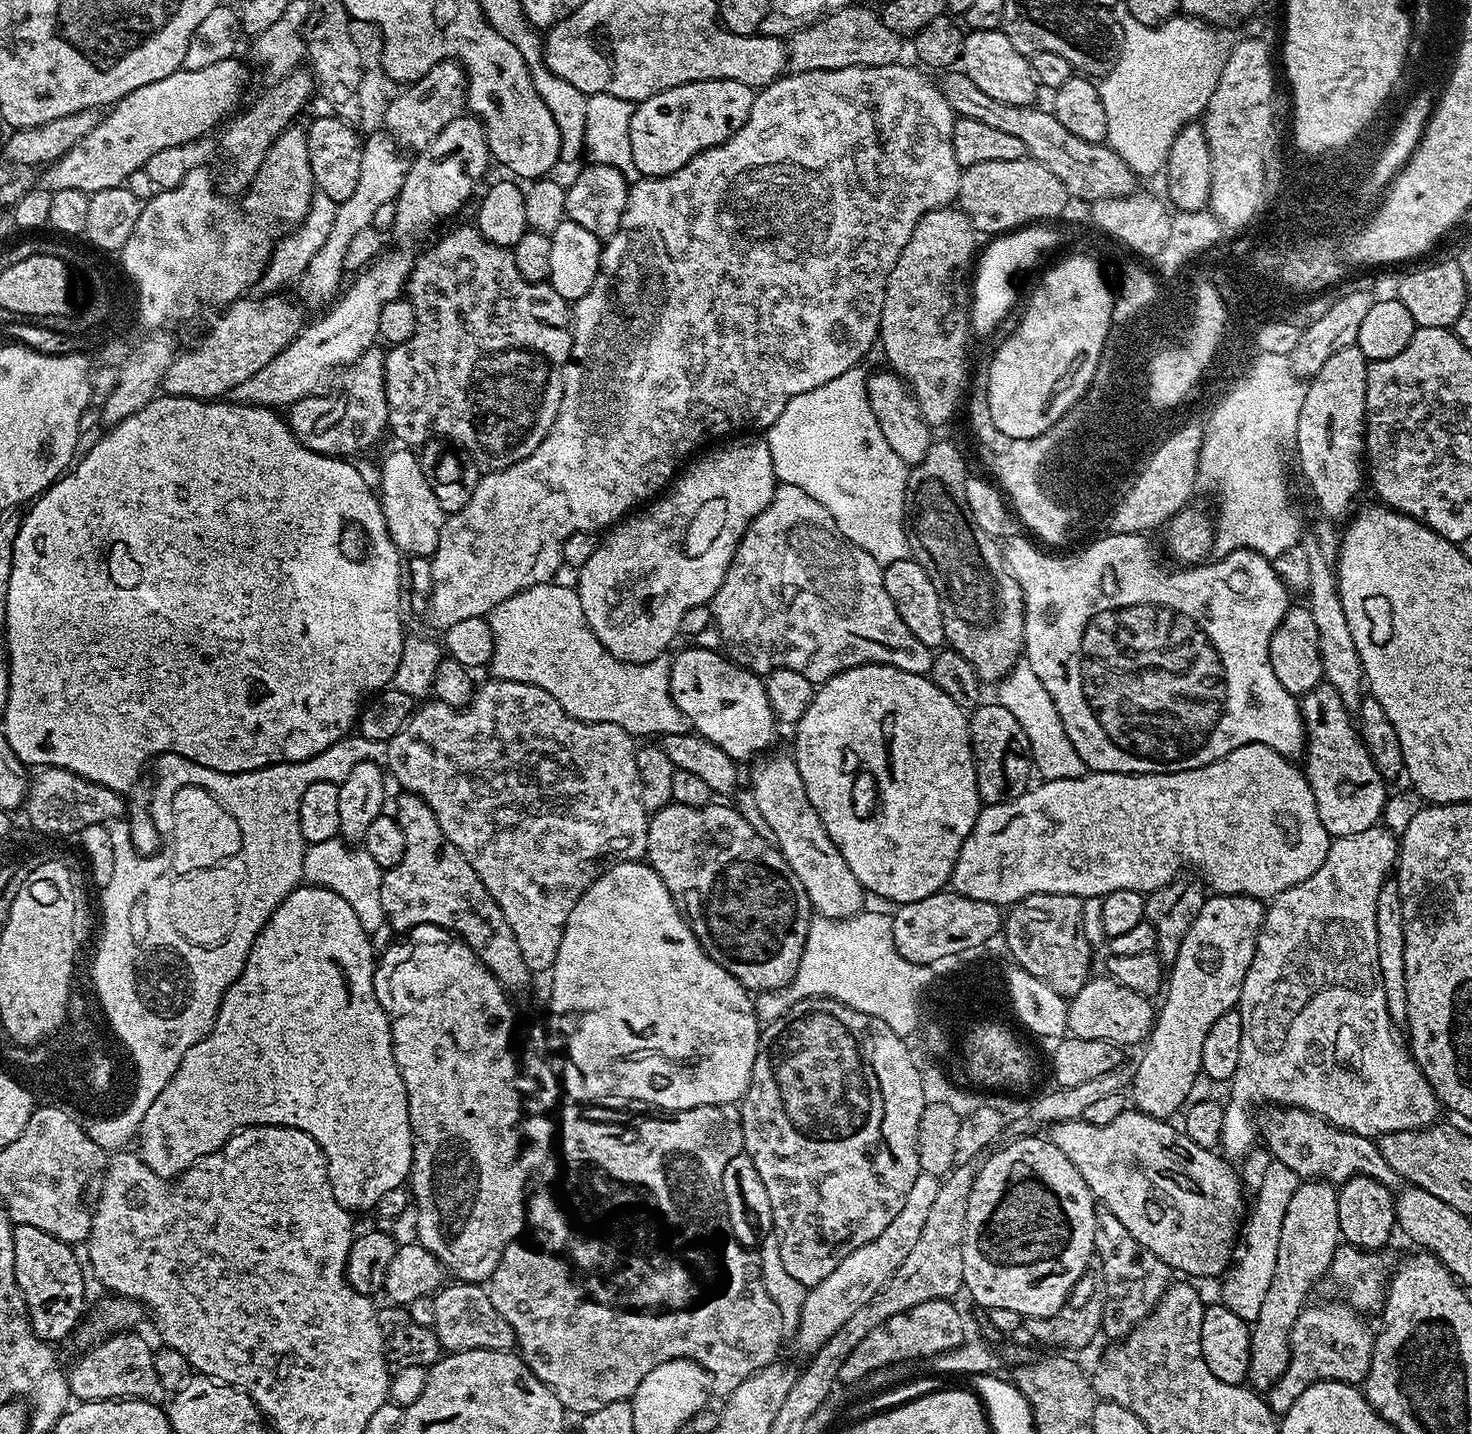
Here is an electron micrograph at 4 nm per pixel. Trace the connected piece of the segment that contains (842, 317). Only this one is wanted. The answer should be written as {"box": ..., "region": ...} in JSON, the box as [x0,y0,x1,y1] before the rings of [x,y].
{"box":[430,62,962,629],"region":[[[897,62],[886,66],[870,66],[869,68],[814,70],[813,72],[785,74],[773,84],[767,84],[765,88],[759,89],[753,95],[750,114],[746,118],[746,122],[726,142],[722,142],[713,148],[707,148],[705,152],[698,153],[694,158],[690,158],[690,162],[686,162],[686,166],[674,170],[668,176],[646,176],[637,179],[629,187],[626,210],[622,214],[622,226],[618,226],[618,234],[610,237],[601,247],[600,273],[594,278],[594,286],[590,286],[588,293],[581,300],[577,300],[571,305],[572,355],[568,357],[568,365],[564,367],[562,402],[560,403],[558,414],[554,418],[554,426],[550,426],[546,438],[542,438],[540,445],[529,456],[522,458],[522,462],[512,464],[509,468],[485,471],[481,475],[470,502],[466,502],[466,506],[462,510],[449,515],[441,526],[436,552],[430,557],[433,574],[433,590],[430,595],[430,602],[432,602],[432,620],[437,624],[437,629],[449,628],[454,626],[454,622],[463,622],[466,618],[487,617],[492,609],[496,608],[506,598],[510,598],[535,584],[549,583],[553,579],[555,571],[564,562],[562,546],[566,542],[566,538],[570,538],[570,534],[575,532],[596,532],[604,527],[604,529],[607,529],[613,522],[627,517],[637,506],[651,501],[653,497],[663,493],[669,487],[670,481],[677,475],[678,469],[697,451],[695,448],[699,444],[704,444],[707,440],[714,439],[715,436],[728,438],[731,437],[728,436],[731,432],[744,432],[747,428],[767,430],[779,418],[782,410],[786,410],[790,398],[794,398],[798,394],[806,394],[810,390],[814,390],[818,386],[838,378],[838,374],[846,374],[846,370],[855,368],[861,363],[860,359],[871,350],[872,344],[874,348],[880,334],[882,302],[886,298],[886,282],[890,278],[890,270],[894,270],[894,262],[898,262],[906,242],[910,242],[910,234],[914,234],[920,219],[934,210],[949,207],[955,201],[962,171],[960,163],[954,158],[954,146],[952,145],[952,131],[956,125],[957,117],[954,115],[951,106],[946,102],[946,98],[941,94],[939,85],[928,78],[929,73],[919,67],[916,67],[917,69],[911,68],[910,65],[904,63]]]}

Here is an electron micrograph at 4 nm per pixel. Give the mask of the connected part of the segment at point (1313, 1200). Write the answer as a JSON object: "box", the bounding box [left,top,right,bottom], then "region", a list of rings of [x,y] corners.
{"box":[1247,1180,1342,1390],"region":[[[1304,1180],[1298,1190],[1294,1190],[1290,1206],[1286,1206],[1286,1218],[1282,1218],[1282,1239],[1278,1241],[1278,1262],[1274,1262],[1274,1278],[1270,1278],[1270,1290],[1266,1290],[1266,1298],[1262,1302],[1262,1310],[1258,1310],[1258,1318],[1250,1324],[1252,1337],[1247,1383],[1253,1389],[1267,1390],[1274,1382],[1278,1382],[1288,1365],[1288,1343],[1294,1322],[1298,1322],[1298,1314],[1309,1303],[1308,1295],[1311,1294],[1312,1287],[1323,1276],[1325,1279],[1329,1275],[1336,1249],[1342,1243],[1336,1194],[1337,1189],[1327,1180]]]}

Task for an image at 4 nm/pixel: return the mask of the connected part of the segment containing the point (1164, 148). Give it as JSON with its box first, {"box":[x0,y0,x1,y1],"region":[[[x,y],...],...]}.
{"box":[1098,10,1221,178],"region":[[[1120,10],[1116,12],[1116,21],[1122,26],[1122,34],[1124,41],[1120,47],[1120,57],[1116,65],[1109,70],[1107,76],[1099,81],[1098,87],[1100,90],[1100,97],[1102,98],[1102,106],[1106,110],[1106,126],[1108,127],[1108,135],[1106,143],[1109,148],[1113,148],[1115,152],[1122,158],[1122,162],[1126,162],[1126,166],[1130,166],[1130,170],[1136,173],[1137,177],[1144,178],[1144,176],[1152,176],[1156,171],[1163,169],[1168,163],[1168,155],[1170,154],[1170,146],[1174,142],[1174,138],[1186,125],[1193,123],[1197,119],[1196,116],[1196,96],[1203,97],[1204,92],[1204,64],[1212,64],[1221,55],[1220,40],[1216,37],[1217,29],[1213,25],[1203,21],[1197,20],[1195,16],[1185,16],[1177,14],[1169,16],[1166,20],[1161,20],[1159,24],[1153,26],[1150,24],[1143,24],[1138,22],[1138,18],[1134,18],[1127,10]]]}

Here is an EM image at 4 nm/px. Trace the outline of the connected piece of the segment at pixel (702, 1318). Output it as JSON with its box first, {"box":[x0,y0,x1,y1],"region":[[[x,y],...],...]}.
{"box":[486,1102,786,1414],"region":[[[572,1102],[565,1103],[563,1108],[558,1116],[560,1165],[537,1188],[535,1185],[531,1189],[526,1200],[526,1235],[512,1240],[510,1246],[506,1246],[492,1279],[486,1284],[494,1310],[498,1310],[498,1314],[502,1314],[502,1318],[506,1318],[514,1330],[515,1347],[520,1359],[556,1395],[565,1410],[577,1414],[602,1410],[602,1406],[610,1406],[610,1402],[628,1400],[638,1390],[642,1378],[650,1374],[650,1370],[671,1360],[692,1360],[699,1364],[708,1373],[711,1387],[715,1391],[717,1388],[721,1394],[742,1386],[750,1374],[762,1370],[781,1355],[780,1339],[785,1339],[786,1333],[782,1314],[778,1314],[778,1306],[774,1306],[774,1298],[766,1294],[759,1255],[742,1247],[734,1239],[728,1229],[724,1210],[722,1170],[726,1170],[726,1162],[730,1162],[730,1158],[744,1151],[739,1107],[736,1104],[694,1106],[675,1114],[640,1116],[625,1124],[619,1124],[616,1120],[591,1120],[583,1116],[576,1109],[579,1107]]]}

